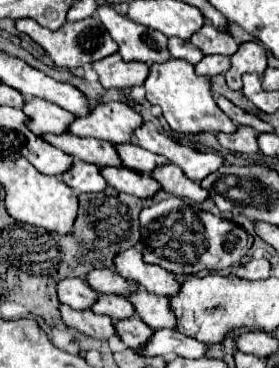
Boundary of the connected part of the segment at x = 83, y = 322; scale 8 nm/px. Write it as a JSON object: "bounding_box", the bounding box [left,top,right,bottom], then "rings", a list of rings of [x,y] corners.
{"bounding_box":[60,305,116,339],"rings":[[[60,305],[60,313],[62,313],[62,321],[66,327],[72,327],[88,337],[110,339],[112,335],[116,335],[116,329],[110,317],[102,317],[92,311],[74,311],[66,305]]]}

